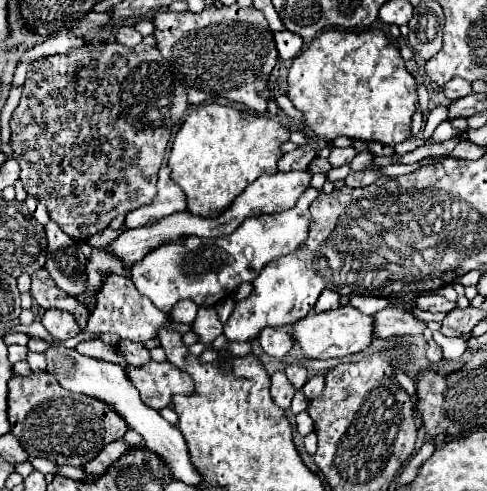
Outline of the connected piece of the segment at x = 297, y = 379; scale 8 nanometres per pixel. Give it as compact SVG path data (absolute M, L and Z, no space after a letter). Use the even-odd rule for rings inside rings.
M288 365L288 367L286 367L286 377L288 377L288 381L290 381L296 389L300 389L300 387L306 383L308 373L306 373L306 367L302 367L302 365Z

